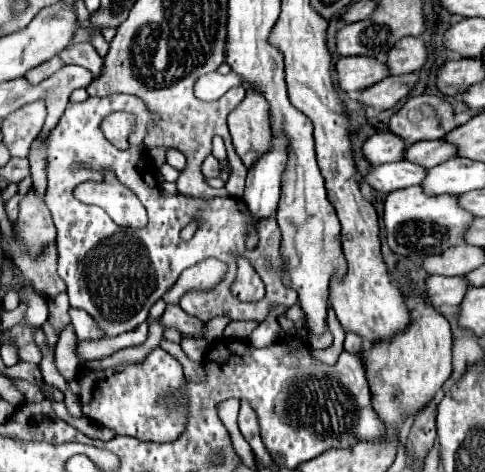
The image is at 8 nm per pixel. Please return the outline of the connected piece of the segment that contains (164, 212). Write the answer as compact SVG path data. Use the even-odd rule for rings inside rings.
M114 93L110 97L88 97L82 103L68 103L58 125L36 137L36 143L46 153L46 171L48 171L48 191L46 205L52 213L58 237L58 273L66 283L66 293L70 305L88 311L98 327L104 331L104 337L116 337L124 331L136 329L148 319L150 307L176 283L178 275L208 257L220 259L228 265L226 277L213 291L191 291L180 300L180 307L190 315L200 317L205 322L216 315L228 315L232 319L254 319L264 321L272 303L282 303L292 307L298 301L298 293L292 287L286 287L278 271L266 271L266 257L272 259L274 269L282 269L280 263L280 243L282 233L276 219L264 219L258 223L258 245L254 249L246 247L246 227L252 223L248 207L244 209L240 199L218 197L210 201L198 201L190 197L162 197L158 189L158 177L154 165L146 157L144 137L152 125L158 123L158 117L146 107L146 103L134 95ZM114 111L130 111L138 119L138 129L130 135L130 147L126 151L116 149L100 131L100 123L106 115ZM144 153L144 175L140 169L140 159ZM112 171L120 183L132 189L148 211L148 225L144 229L124 229L118 227L100 207L84 205L74 199L72 191L84 181L102 181L104 173ZM190 219L200 219L200 227L190 241L180 239L180 231ZM238 251L244 255L256 273L266 285L266 295L262 301L242 303L230 293L230 283L234 281L236 263L232 253Z

